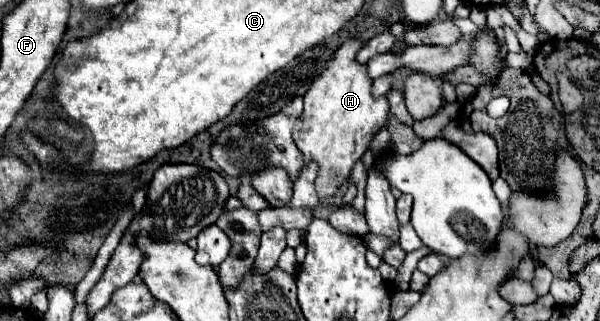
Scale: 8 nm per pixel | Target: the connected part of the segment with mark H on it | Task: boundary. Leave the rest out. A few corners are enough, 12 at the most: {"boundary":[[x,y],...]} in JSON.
{"boundary":[[349,38],[309,86],[293,138],[319,198],[389,116]]}

